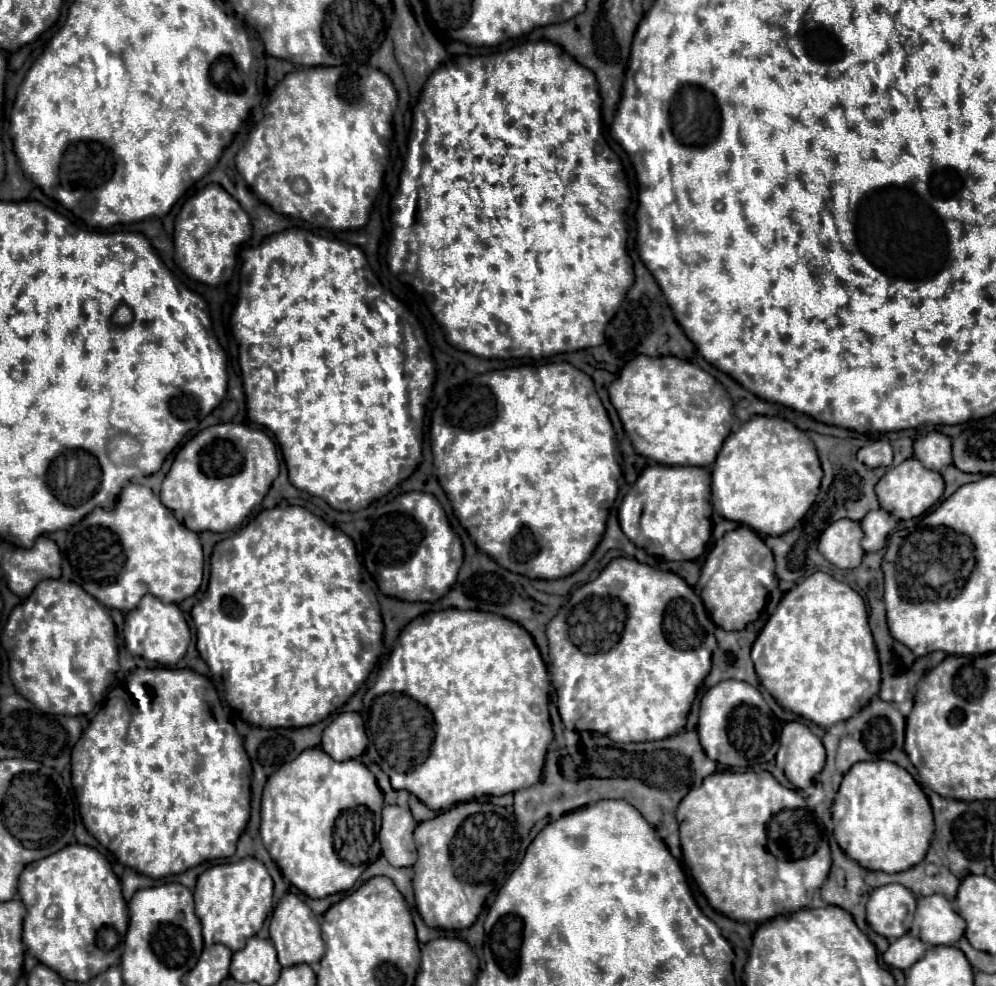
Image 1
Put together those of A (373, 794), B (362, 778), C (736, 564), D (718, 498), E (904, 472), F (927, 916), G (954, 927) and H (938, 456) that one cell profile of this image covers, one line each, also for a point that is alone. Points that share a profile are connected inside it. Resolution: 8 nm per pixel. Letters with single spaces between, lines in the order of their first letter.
A B
C
D
E
F G
H

